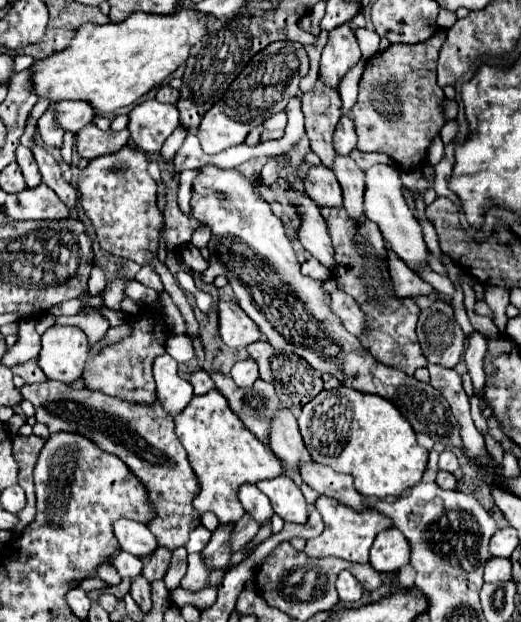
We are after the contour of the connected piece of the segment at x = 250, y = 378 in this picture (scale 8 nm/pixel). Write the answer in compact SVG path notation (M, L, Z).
M244 359L240 363L236 363L230 371L230 377L234 379L234 383L238 387L250 387L254 385L254 381L258 379L258 369L256 369L256 363L252 359Z

